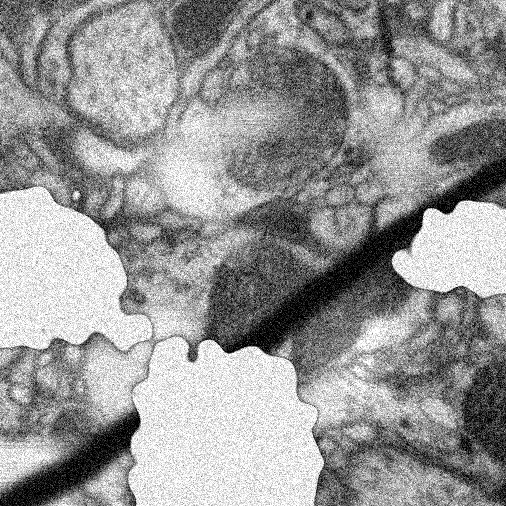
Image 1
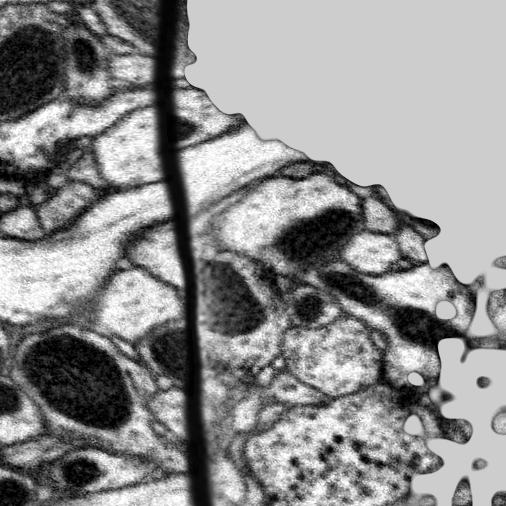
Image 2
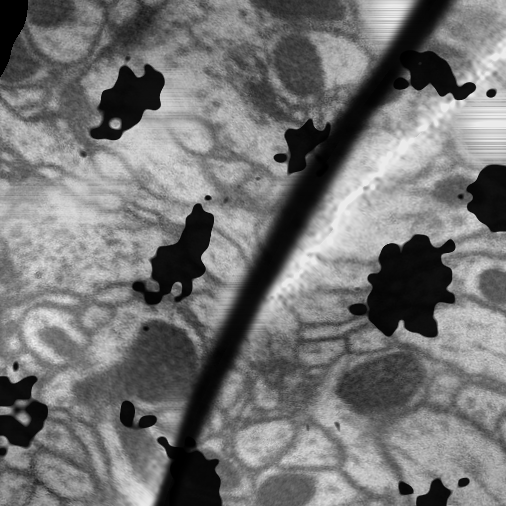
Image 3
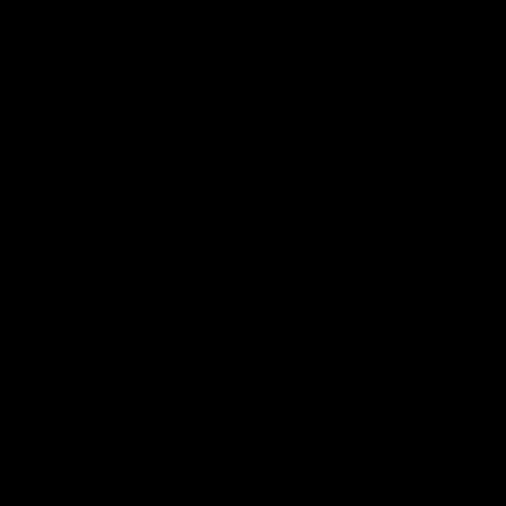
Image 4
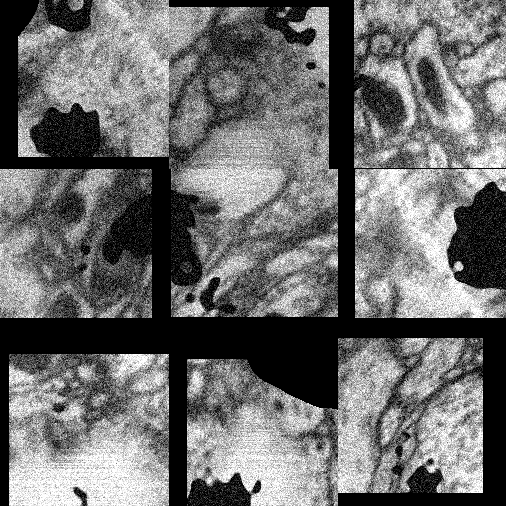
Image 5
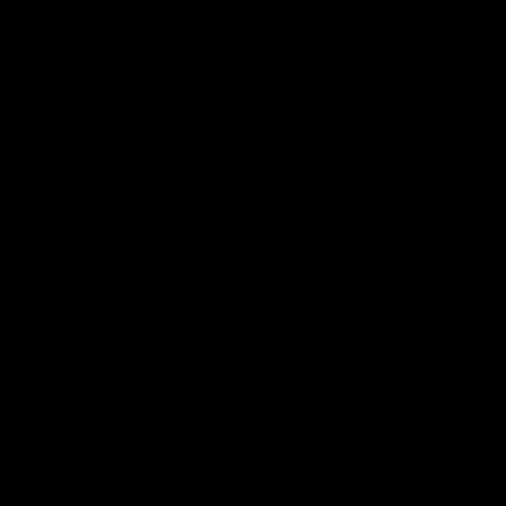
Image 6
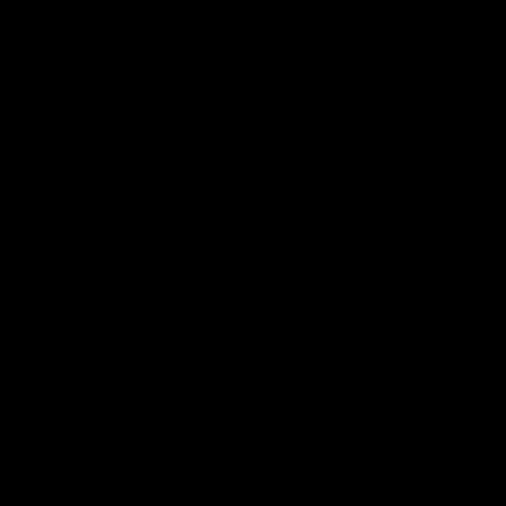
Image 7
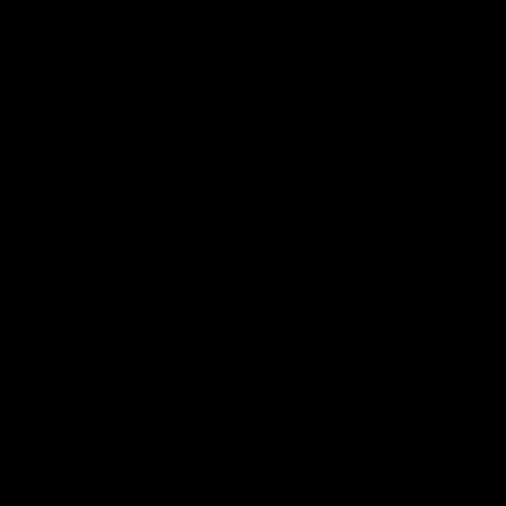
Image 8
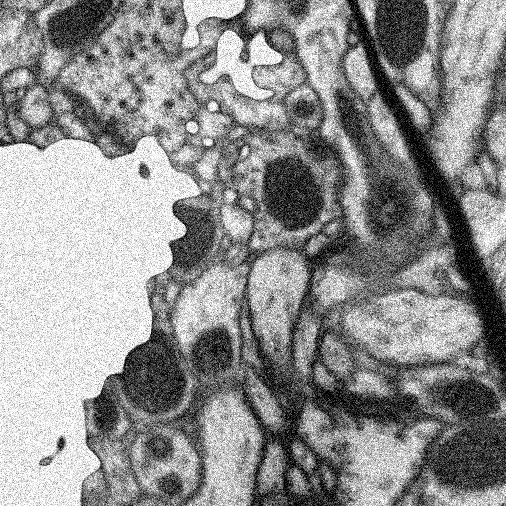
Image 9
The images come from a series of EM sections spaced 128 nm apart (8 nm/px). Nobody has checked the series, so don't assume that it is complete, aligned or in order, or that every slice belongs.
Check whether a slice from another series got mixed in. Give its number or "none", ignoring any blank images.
1

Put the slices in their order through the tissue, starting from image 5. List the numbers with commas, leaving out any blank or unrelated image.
5, 3, 9, 2

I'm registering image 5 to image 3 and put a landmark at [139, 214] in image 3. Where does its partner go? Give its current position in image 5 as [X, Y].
[396, 485]

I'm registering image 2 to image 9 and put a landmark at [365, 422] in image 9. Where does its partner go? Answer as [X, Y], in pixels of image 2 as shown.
[35, 162]

